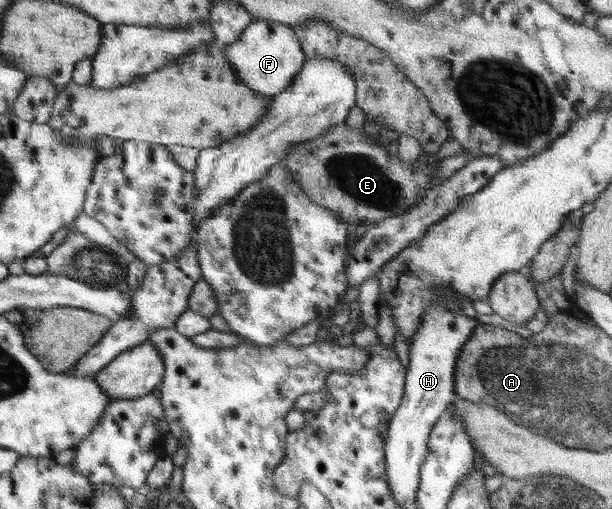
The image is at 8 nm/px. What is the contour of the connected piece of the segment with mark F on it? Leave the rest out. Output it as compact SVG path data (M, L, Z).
M270 19L250 23L234 44L224 47L224 56L234 67L240 82L254 92L272 97L291 85L306 62L302 45L290 26Z

